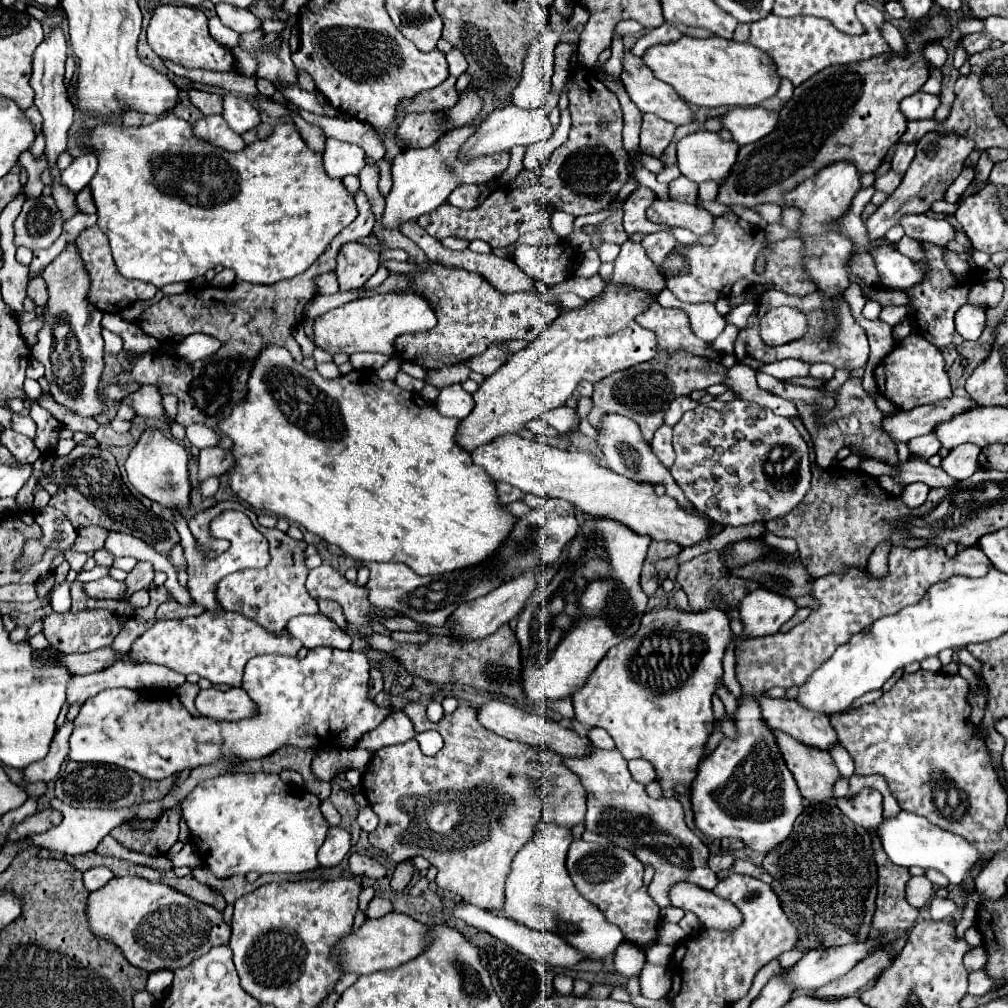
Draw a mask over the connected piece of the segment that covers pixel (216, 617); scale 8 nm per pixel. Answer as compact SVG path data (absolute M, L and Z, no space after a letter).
M220 610L220 614L202 612L200 616L190 616L182 620L156 620L142 636L132 642L130 658L132 662L152 662L162 664L180 674L196 672L200 678L208 678L212 684L240 686L244 666L254 656L262 654L288 654L296 656L302 648L300 640L286 634L274 634L262 628L258 622L246 618L244 614Z

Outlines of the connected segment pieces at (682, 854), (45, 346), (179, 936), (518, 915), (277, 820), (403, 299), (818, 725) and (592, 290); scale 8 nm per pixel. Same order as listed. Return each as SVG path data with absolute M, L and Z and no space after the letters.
M596 748L588 758L566 758L564 760L566 766L578 774L582 778L582 784L588 792L588 812L586 812L586 828L592 830L592 832L598 832L602 836L606 836L610 842L622 846L622 848L628 848L634 856L638 856L644 866L652 864L656 868L656 874L654 874L654 880L650 882L648 886L648 892L650 896L656 900L656 904L660 908L666 908L670 906L670 888L678 882L690 882L690 884L696 884L704 890L712 890L718 882L716 874L708 868L708 848L704 846L704 842L686 826L684 822L684 810L680 806L680 802L676 798L658 798L658 800L652 800L644 786L638 784L630 770L628 770L628 764L624 760L624 756L618 752L618 750L600 750Z
M68 244L66 250L50 266L46 266L42 276L48 282L50 300L44 312L44 326L38 334L38 344L32 348L32 356L46 368L44 378L50 384L50 396L54 402L76 416L96 418L108 410L100 396L104 370L104 342L100 336L102 312L86 298L90 282L88 272L84 270L84 262L76 252L76 244Z
M140 876L114 878L104 888L92 892L88 898L88 922L98 938L112 940L132 966L146 972L184 968L192 960L204 956L210 948L228 944L230 940L230 926L222 912L218 912L214 906L204 906L204 902L196 902L186 894L178 894L178 890L172 890L170 886L148 882Z
M540 822L534 838L522 846L512 858L512 870L506 882L506 898L502 914L516 918L520 924L534 930L550 930L560 934L570 946L584 952L590 960L604 960L614 954L622 942L622 930L610 924L598 906L590 904L572 884L566 870L566 854L572 844L572 828L554 822Z
M256 772L256 774L224 774L224 776L216 776L212 780L204 780L200 782L190 794L188 798L184 800L184 820L190 828L190 834L192 834L192 842L196 846L196 854L200 856L200 860L210 868L210 872L214 872L218 878L228 878L232 874L246 874L246 872L258 872L258 874L264 874L264 872L284 872L284 874L300 874L300 872L312 872L316 870L320 864L316 860L316 852L318 848L322 846L326 834L328 834L328 822L324 820L322 812L320 812L320 800L310 794L310 792L304 792L300 788L300 794L292 790L292 794L288 794L290 788L288 784L284 784L280 780L278 774L264 774L264 772Z
M376 294L370 298L348 302L334 308L314 320L314 346L328 354L344 352L382 352L386 356L394 354L394 340L406 332L424 332L436 326L436 314L422 296L416 294Z
M760 696L758 700L762 706L764 720L770 728L780 730L796 738L798 742L804 742L806 746L820 750L830 750L832 746L840 744L828 716L806 710L798 702L786 698Z
M594 274L592 278L584 278L584 280L582 280L582 277L575 277L575 280L570 278L554 286L550 291L549 300L550 303L556 304L557 308L560 310L561 305L556 299L559 294L576 292L578 296L589 300L594 298L596 294L600 294L602 290L604 290L604 280L602 280L598 274Z

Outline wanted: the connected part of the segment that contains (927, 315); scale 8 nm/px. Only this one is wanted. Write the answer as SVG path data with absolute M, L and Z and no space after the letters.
M920 242L922 244L922 250L924 250L924 258L918 260L918 262L928 262L928 274L924 274L924 282L904 290L910 298L908 306L910 306L910 312L912 314L912 322L916 326L916 330L928 338L932 344L936 346L948 346L948 344L956 344L960 346L964 342L964 338L956 332L954 328L954 316L956 312L968 304L968 292L970 292L970 286L978 280L978 276L982 274L980 268L974 268L968 276L964 278L956 278L950 268L946 266L946 260L944 260L944 250L946 248L940 248L932 242Z

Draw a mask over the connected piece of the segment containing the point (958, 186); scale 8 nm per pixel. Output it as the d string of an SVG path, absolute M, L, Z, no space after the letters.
M972 167L964 168L961 174L956 178L952 185L947 189L944 195L944 201L956 204L959 197L970 185L975 177L975 169Z

